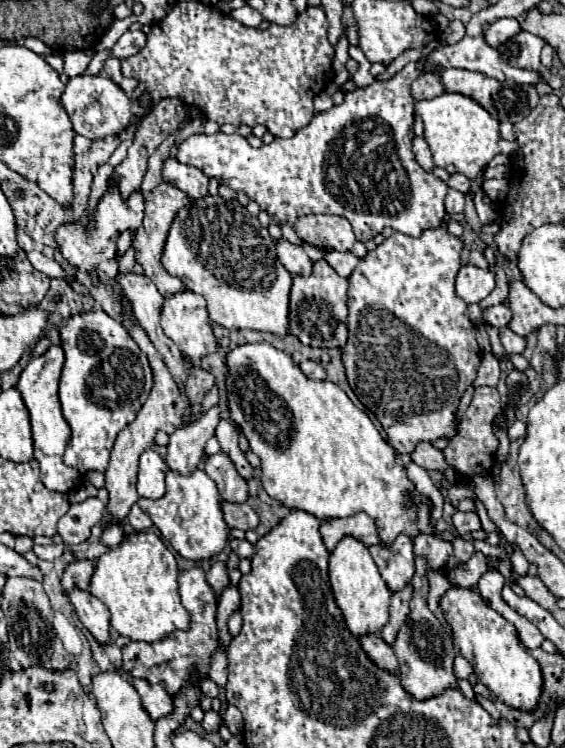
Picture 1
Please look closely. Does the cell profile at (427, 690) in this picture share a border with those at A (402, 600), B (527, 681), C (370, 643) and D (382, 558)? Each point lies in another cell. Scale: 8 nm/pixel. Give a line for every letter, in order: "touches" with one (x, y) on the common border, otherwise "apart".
A: touches (409, 612)
B: touches (453, 643)
C: touches (396, 658)
D: touches (415, 569)

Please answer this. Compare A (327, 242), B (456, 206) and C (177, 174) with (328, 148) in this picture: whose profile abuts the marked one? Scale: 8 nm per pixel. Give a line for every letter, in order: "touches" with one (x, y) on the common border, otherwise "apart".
A: touches (330, 214)
B: touches (444, 203)
C: touches (194, 166)

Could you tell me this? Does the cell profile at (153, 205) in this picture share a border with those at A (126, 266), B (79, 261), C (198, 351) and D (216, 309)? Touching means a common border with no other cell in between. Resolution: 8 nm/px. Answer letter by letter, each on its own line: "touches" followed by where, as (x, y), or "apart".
A: touches (134, 253)
B: touches (144, 214)
C: touches (176, 293)
D: touches (163, 250)

